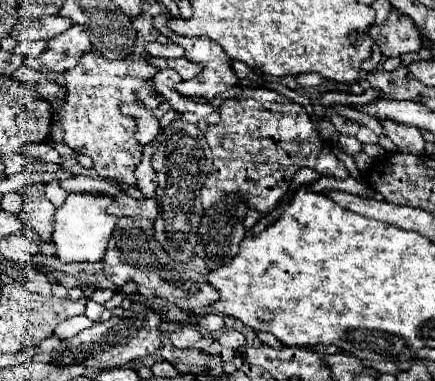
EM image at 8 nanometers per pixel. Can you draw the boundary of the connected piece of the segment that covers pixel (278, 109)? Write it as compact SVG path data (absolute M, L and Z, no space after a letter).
M246 87L242 95L238 95L234 99L226 99L220 105L220 121L216 125L210 125L204 131L204 137L206 137L206 141L208 141L208 145L212 149L212 157L214 157L214 169L206 177L206 183L202 187L202 205L204 205L206 211L218 199L226 197L228 193L236 193L236 195L240 195L246 201L246 205L250 209L256 209L262 215L266 215L288 193L292 177L304 165L316 167L318 175L322 175L322 177L336 177L336 179L350 177L350 173L344 167L344 163L336 157L332 143L324 141L320 137L320 133L316 131L308 111L302 105L294 103L292 99L282 97L282 95L278 95L276 91L270 91L270 89Z

